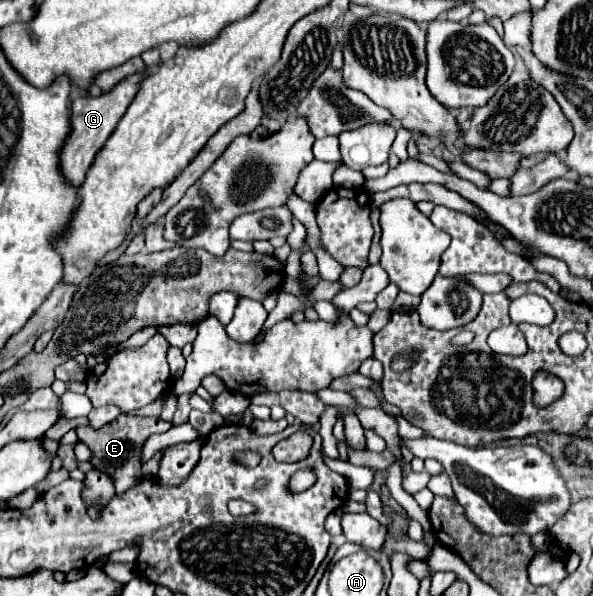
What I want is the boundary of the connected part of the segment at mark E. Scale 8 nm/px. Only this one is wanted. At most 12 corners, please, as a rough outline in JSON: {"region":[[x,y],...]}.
{"region":[[120,415],[102,429],[76,427],[116,495],[142,479],[142,447],[172,425]]}

